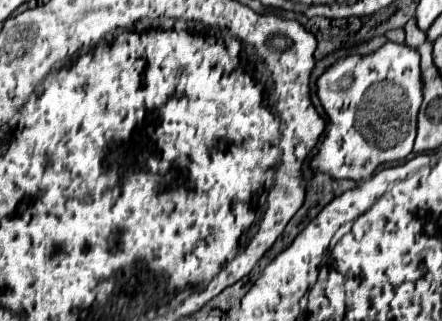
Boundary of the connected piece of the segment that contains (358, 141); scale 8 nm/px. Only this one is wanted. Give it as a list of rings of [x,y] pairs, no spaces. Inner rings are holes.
[[[386,41],[380,49],[368,55],[348,55],[328,67],[318,77],[316,85],[322,107],[330,119],[330,129],[326,131],[318,153],[310,161],[310,169],[314,173],[364,183],[384,163],[402,161],[412,153],[416,137],[416,115],[422,105],[424,91],[420,53],[416,47]],[[346,73],[354,75],[354,85],[348,91],[338,91],[336,83]]]

